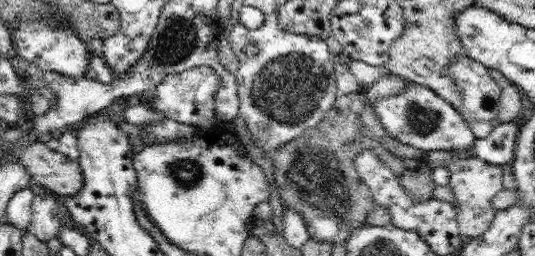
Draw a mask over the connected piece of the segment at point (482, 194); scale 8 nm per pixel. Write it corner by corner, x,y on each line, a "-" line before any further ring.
471,156
453,159
453,162
449,162
446,168
451,173
448,185
451,186
453,197
460,205
460,208
457,209
457,224
460,234
471,238
480,237
483,232
489,230
489,226
497,214
497,209
491,206
491,200
503,189
503,168

